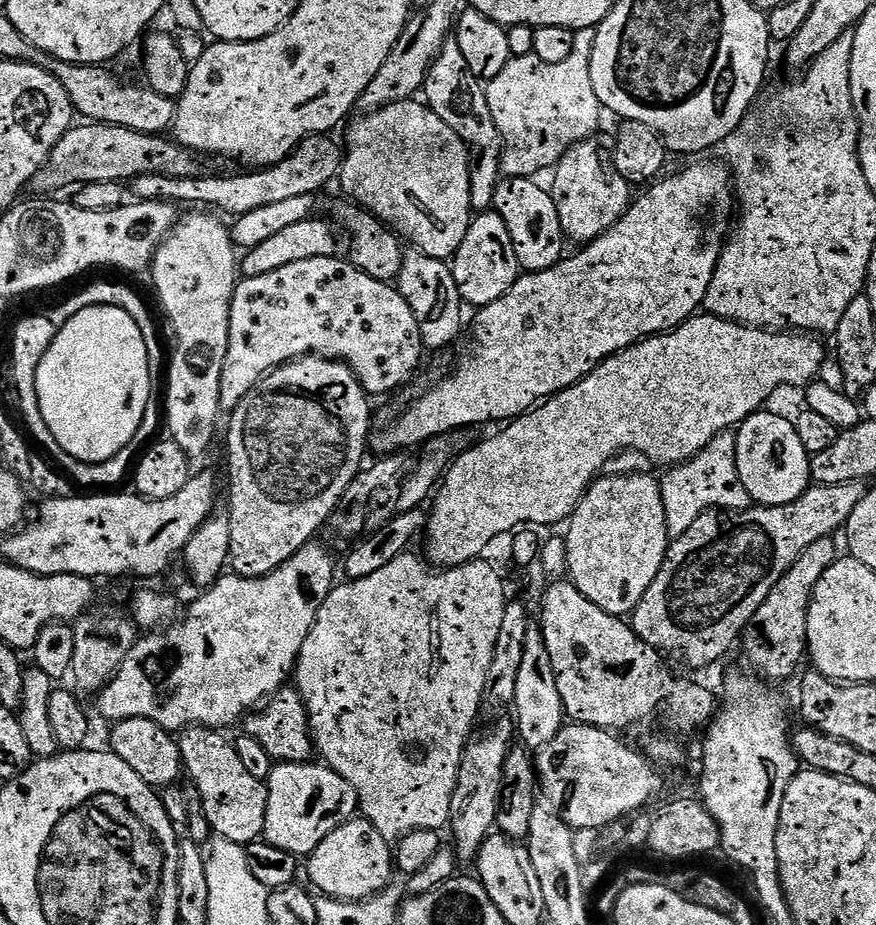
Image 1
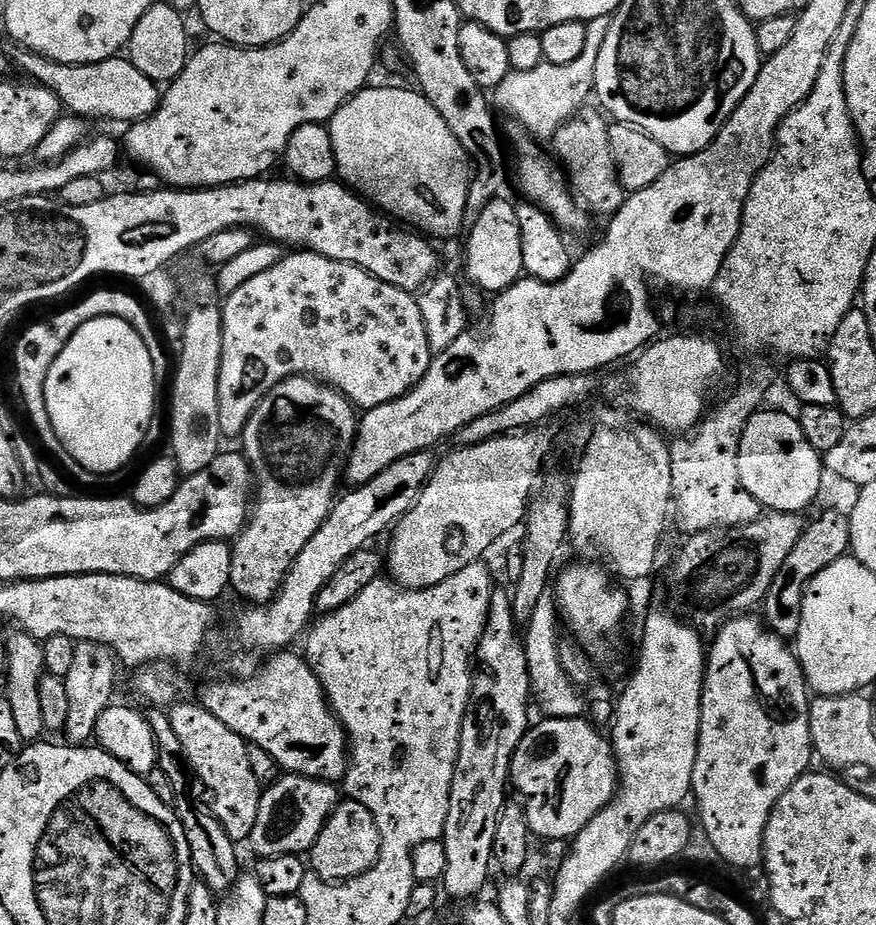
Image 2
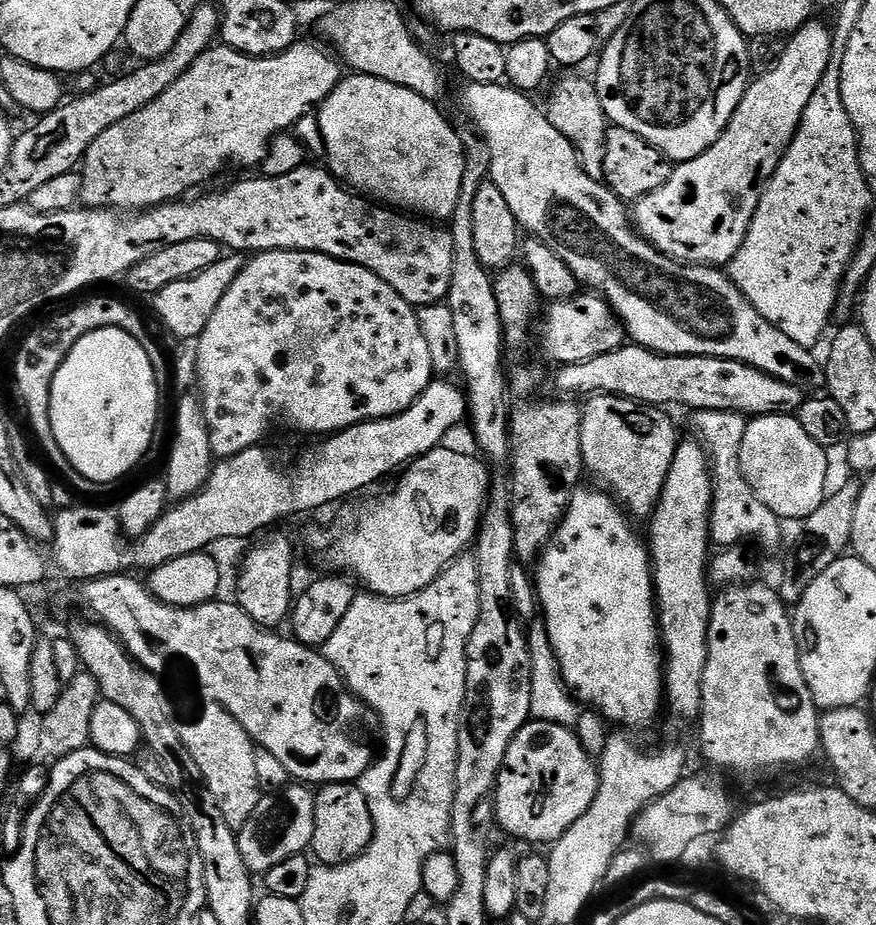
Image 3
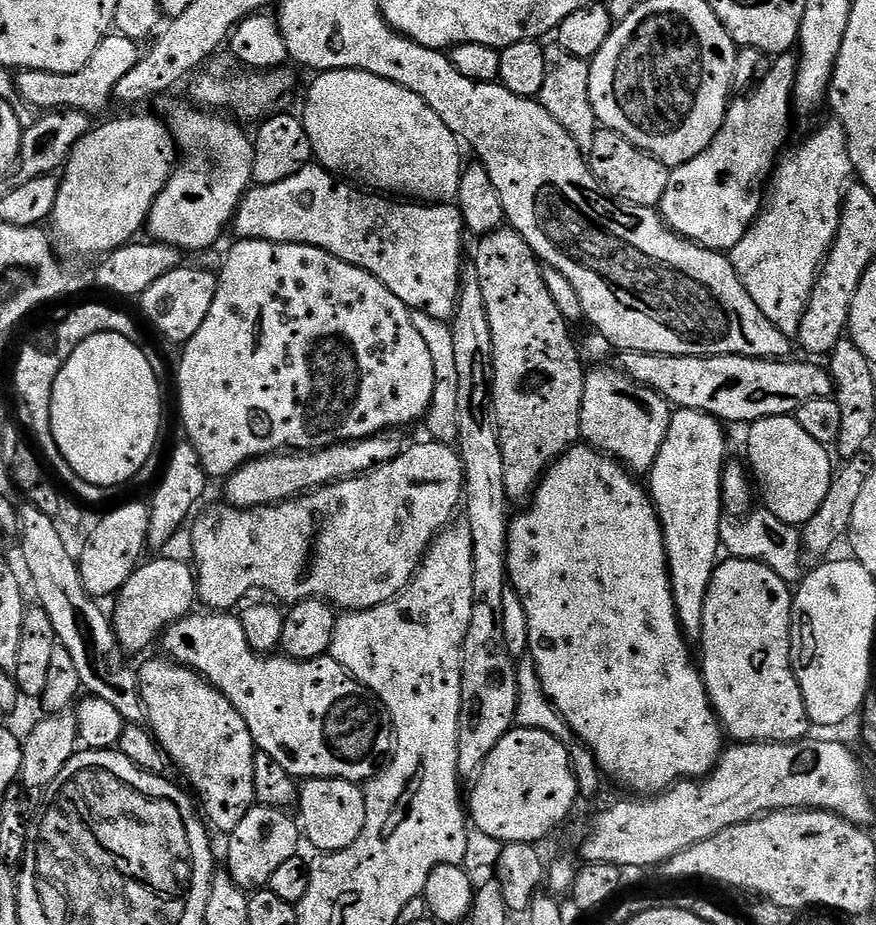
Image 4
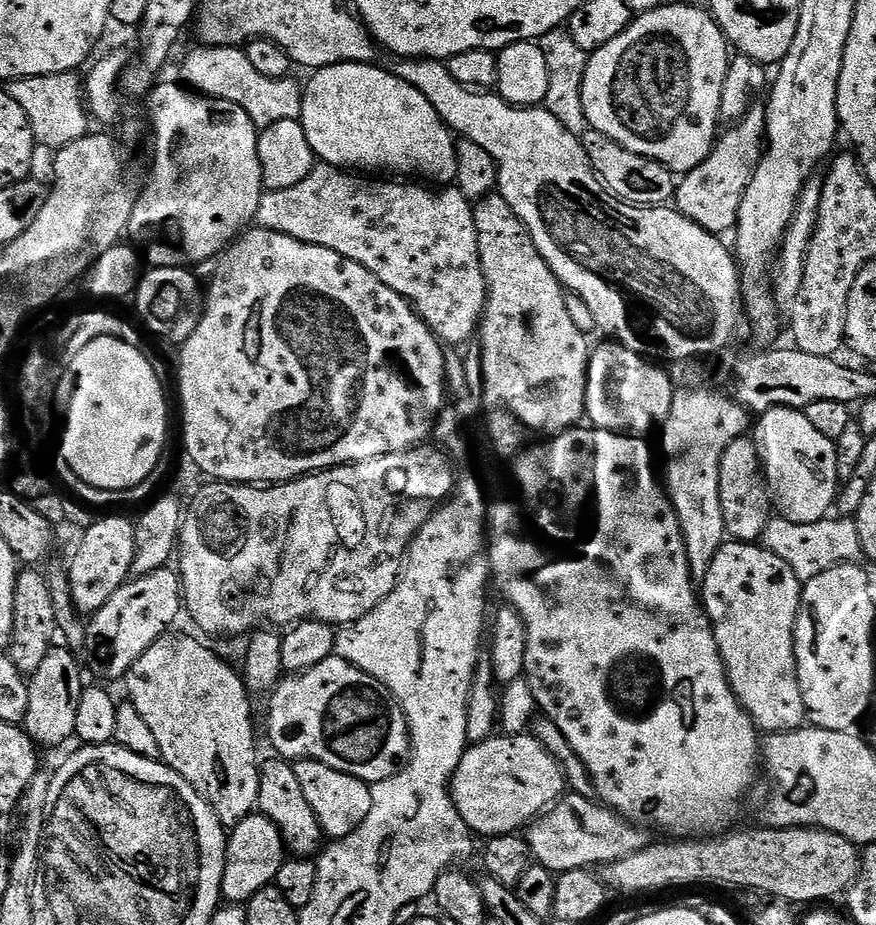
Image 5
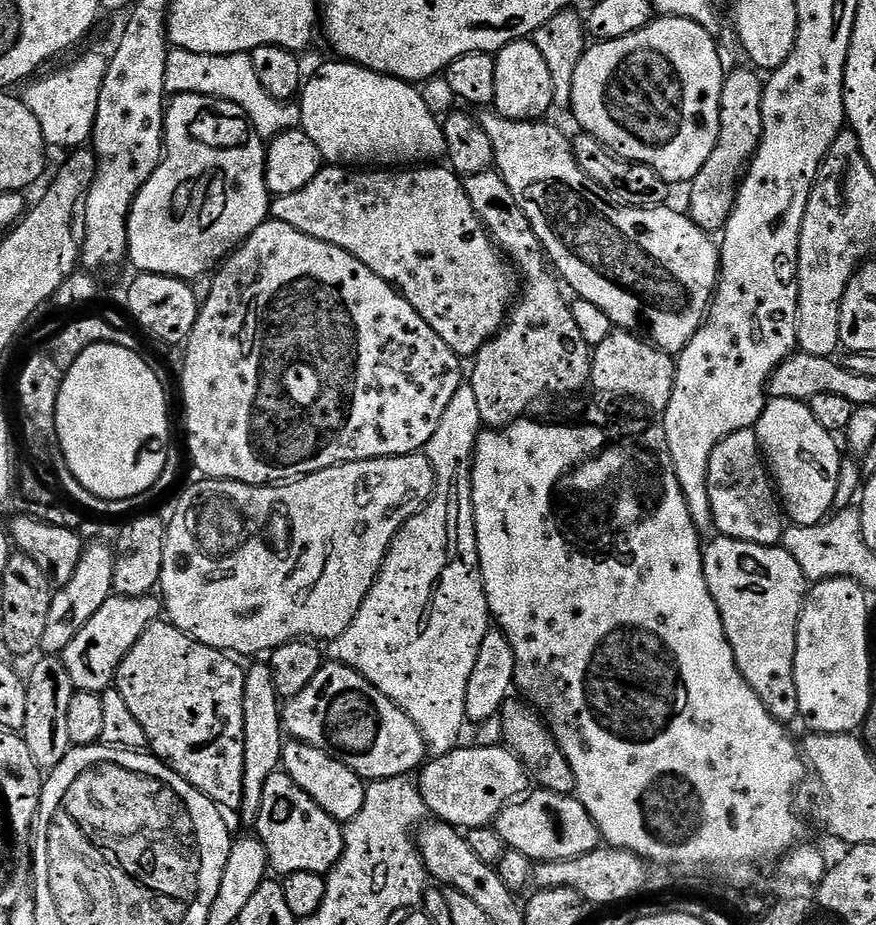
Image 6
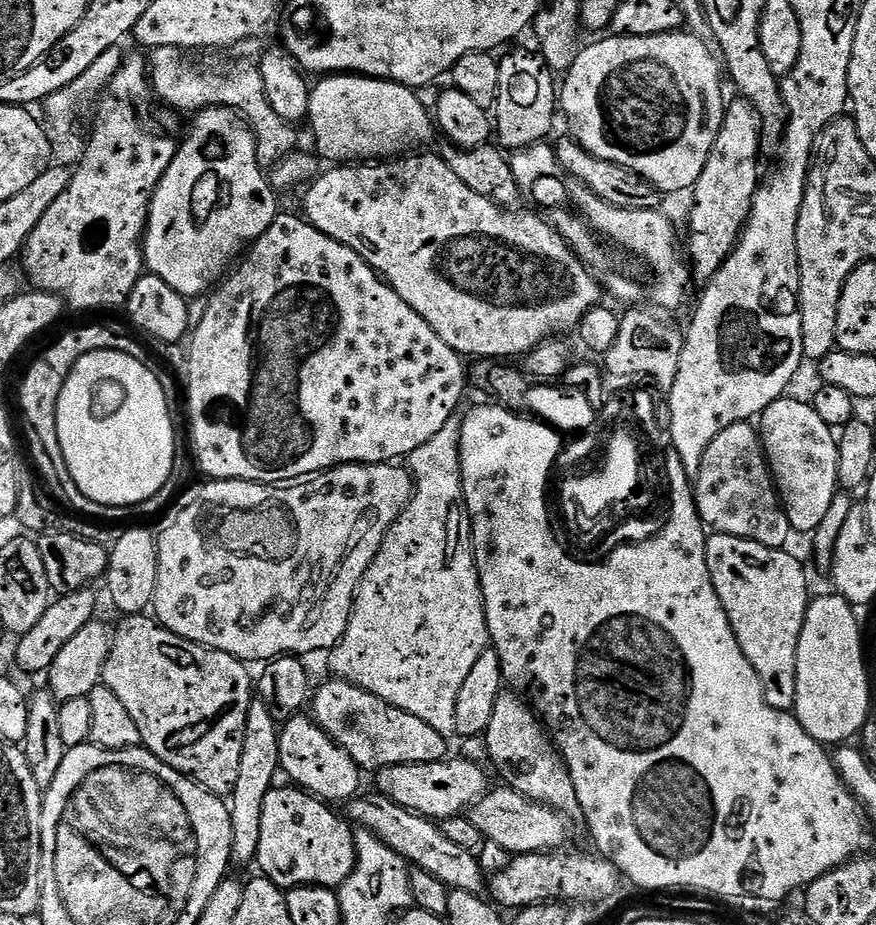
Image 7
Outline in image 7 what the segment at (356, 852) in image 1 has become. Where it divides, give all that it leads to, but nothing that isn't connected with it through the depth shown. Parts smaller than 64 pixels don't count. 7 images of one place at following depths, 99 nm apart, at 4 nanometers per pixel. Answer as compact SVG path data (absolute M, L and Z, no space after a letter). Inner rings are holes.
M311 715L291 716L283 721L280 730L280 772L288 775L293 785L323 800L329 805L343 805L356 799L360 788L362 769L356 765L354 758L346 754L332 739L316 725Z

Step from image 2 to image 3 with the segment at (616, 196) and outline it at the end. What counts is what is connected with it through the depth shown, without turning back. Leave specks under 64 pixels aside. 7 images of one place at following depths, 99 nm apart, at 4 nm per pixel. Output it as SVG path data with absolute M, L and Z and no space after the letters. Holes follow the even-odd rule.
M564 74L556 84L552 97L546 103L546 111L554 130L565 136L574 146L580 159L580 165L586 170L590 178L603 181L602 158L604 157L604 143L610 127L607 114L602 110L602 102L598 98L598 90L591 79L580 74Z

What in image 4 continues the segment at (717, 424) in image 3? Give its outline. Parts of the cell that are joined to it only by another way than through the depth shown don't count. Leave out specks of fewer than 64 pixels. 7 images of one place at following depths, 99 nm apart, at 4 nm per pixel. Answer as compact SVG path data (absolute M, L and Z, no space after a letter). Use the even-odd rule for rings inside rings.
M753 510L749 512L747 516L732 518L727 522L721 523L720 543L723 551L727 553L729 557L739 560L757 560L758 562L762 562L770 566L770 568L790 586L795 585L797 581L805 575L806 567L804 568L803 562L800 561L800 552L802 556L801 529L797 527L797 525L782 522L782 518L778 518L773 512L767 510Z

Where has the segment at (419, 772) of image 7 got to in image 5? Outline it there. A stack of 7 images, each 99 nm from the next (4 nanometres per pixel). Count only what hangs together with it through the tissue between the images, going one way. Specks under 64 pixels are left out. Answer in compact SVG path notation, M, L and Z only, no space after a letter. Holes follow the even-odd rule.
M493 734L488 740L471 745L458 762L450 787L452 801L458 814L462 814L466 826L471 828L473 833L480 835L481 832L484 838L519 833L537 816L551 808L566 792L564 771L560 769L560 764L530 734L517 736Z

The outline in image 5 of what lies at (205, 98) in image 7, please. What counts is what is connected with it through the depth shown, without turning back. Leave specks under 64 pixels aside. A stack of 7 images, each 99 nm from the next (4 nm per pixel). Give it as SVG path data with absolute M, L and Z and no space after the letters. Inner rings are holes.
M197 47L184 60L180 74L181 81L193 91L201 95L208 95L213 99L234 101L254 122L258 130L263 130L282 120L299 120L301 116L301 102L303 87L293 77L270 79L258 73L250 63L245 49L232 47Z

